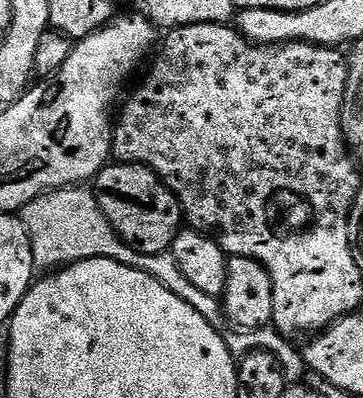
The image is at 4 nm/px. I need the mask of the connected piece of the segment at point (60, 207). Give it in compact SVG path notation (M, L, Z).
M63 188L52 190L32 200L20 211L23 224L27 226L28 236L31 238L32 256L39 271L53 272L64 266L71 266L74 262L88 258L111 258L120 264L128 264L132 268L140 268L140 272L148 272L164 288L176 292L180 300L192 304L204 320L212 325L221 327L224 322L224 311L219 299L208 296L208 292L200 292L180 272L176 260L169 254L139 254L122 239L114 230L114 226L104 216L100 204L94 198L90 188Z

